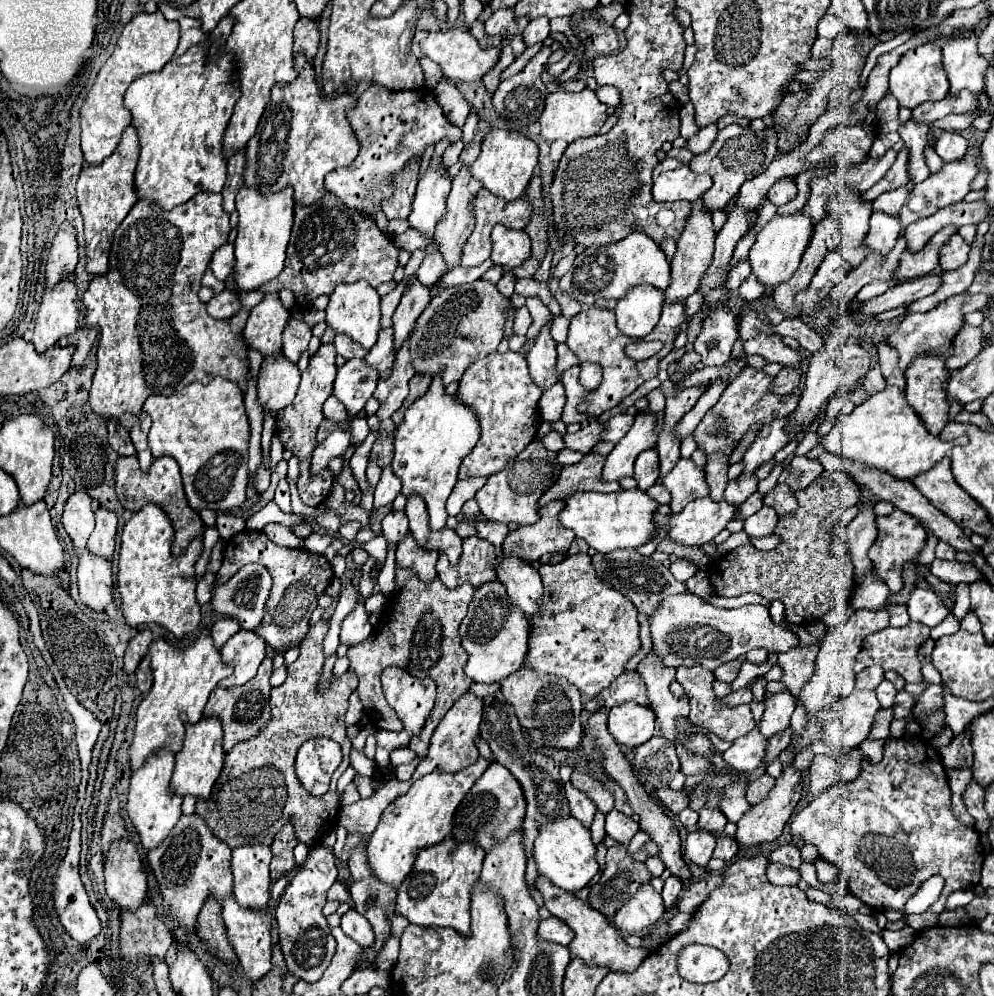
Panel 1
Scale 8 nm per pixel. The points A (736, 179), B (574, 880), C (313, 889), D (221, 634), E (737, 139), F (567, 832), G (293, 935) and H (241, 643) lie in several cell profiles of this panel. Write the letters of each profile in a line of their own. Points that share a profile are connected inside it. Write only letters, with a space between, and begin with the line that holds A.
A E
B F
C G
D
H

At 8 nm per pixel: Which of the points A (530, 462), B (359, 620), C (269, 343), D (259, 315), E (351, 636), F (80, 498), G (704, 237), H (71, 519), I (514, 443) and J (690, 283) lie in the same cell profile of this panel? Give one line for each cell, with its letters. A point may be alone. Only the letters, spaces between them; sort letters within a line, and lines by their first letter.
A
B E
C D
F H
G J
I

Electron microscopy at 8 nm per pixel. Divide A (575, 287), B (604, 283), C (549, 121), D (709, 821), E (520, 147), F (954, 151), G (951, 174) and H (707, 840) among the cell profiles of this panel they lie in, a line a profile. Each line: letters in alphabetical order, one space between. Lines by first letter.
A B
C
D
E
F
G
H

